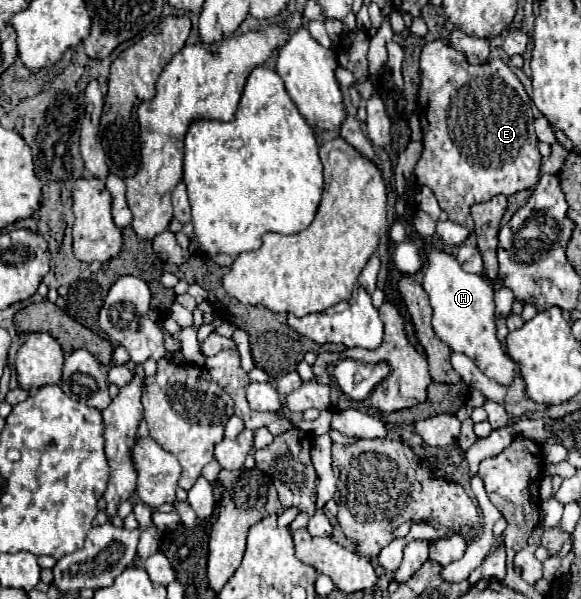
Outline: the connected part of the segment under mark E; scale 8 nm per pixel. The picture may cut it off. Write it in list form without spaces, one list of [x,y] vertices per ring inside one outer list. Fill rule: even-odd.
[[[440,40],[422,47],[420,72],[418,113],[424,129],[424,153],[416,165],[416,177],[420,185],[434,191],[448,219],[472,233],[474,225],[468,215],[474,203],[488,201],[498,193],[508,197],[538,183],[540,153],[530,97],[504,61],[468,65],[464,55]],[[478,69],[488,69],[488,73],[478,77],[474,73]],[[494,95],[500,97],[500,103],[494,101]]]

